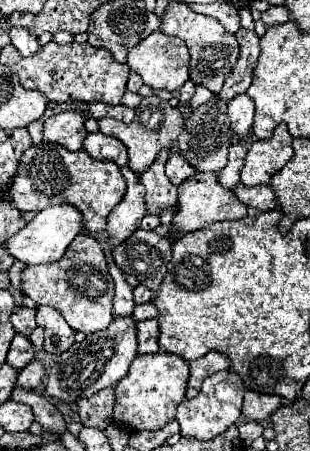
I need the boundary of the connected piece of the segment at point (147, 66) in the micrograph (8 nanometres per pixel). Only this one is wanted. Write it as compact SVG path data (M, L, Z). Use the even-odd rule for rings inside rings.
M155 31L149 37L145 37L141 43L137 43L133 51L127 53L127 65L131 67L131 71L141 75L145 85L153 89L177 91L189 79L189 51L185 43L177 37L163 35L161 31Z

